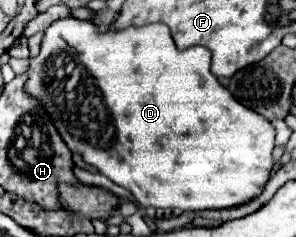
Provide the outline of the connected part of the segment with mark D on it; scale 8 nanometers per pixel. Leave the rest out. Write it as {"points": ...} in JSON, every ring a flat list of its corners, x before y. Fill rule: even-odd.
{"points":[[74,16,70,18,62,18,62,20,56,20,44,34,42,38,42,44,40,44,40,54,34,56,34,58,28,58,28,80,26,80,26,94,36,98,44,108,46,108,47,114,52,119,53,124,57,128,62,140,66,142,66,146,70,148,70,152,76,152,82,156,84,162,96,166,104,176,108,176,112,182,124,186,126,190,132,192,132,196,136,198,136,202,140,204,140,208,148,208,148,206,154,206,154,208,180,208,180,210,210,210,210,208,232,208,232,206,238,206,238,204,244,204,248,202,250,198,254,198,256,194,262,192,264,184,268,182,268,176,270,176,270,170,274,166,272,162,272,150,274,150,274,128,272,124,264,118,264,116,258,116,258,112,250,112,250,108,238,104,238,100,234,100,234,96,230,96,230,92,212,76,210,72,210,52,202,46,194,46,194,48,188,48,188,50,176,50,174,46,174,40,172,40,172,34,170,34,170,28,162,22,154,22,154,24,146,24,146,26,128,26,128,28,114,28,114,24,110,24,106,30,100,30,98,24,92,24,92,20,78,20],[54,52,66,52,74,62,82,64,82,74,80,78,76,78,74,82,74,90,82,96,80,100,86,98,86,102,80,102,80,104,88,104,90,108,86,110,86,128,67,128,64,124,64,116,62,116,62,110,56,108,54,104,54,94,48,92,48,74,44,74,44,66,46,66,46,60,50,56,54,56]]}

